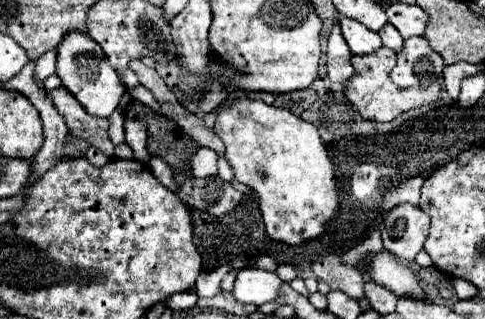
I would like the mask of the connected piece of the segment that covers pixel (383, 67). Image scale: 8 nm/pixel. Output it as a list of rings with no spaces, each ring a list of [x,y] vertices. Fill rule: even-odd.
[[[380,47],[374,53],[368,55],[354,55],[352,57],[352,65],[354,65],[354,75],[348,81],[346,87],[346,97],[352,105],[358,107],[358,113],[364,119],[370,121],[392,121],[396,119],[400,113],[410,111],[414,107],[422,107],[422,105],[430,105],[440,97],[442,91],[442,83],[434,81],[432,85],[424,87],[424,89],[400,89],[390,81],[390,71],[392,71],[392,61],[396,61],[396,53],[392,49]]]

